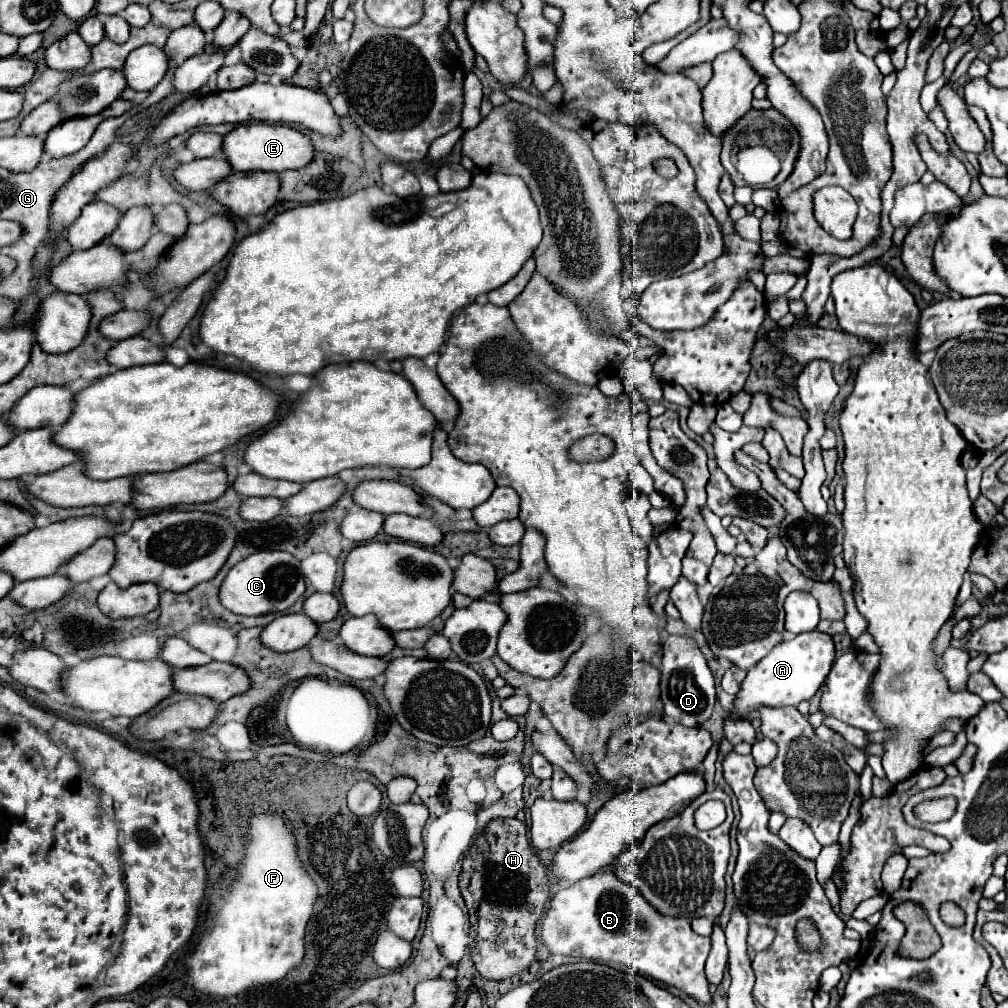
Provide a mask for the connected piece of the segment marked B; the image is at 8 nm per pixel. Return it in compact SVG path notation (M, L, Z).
M613 872L595 874L559 890L541 922L541 938L551 954L625 964L683 990L701 1006L713 1002L703 972L709 938L693 932L687 918L675 918L655 910L631 884Z

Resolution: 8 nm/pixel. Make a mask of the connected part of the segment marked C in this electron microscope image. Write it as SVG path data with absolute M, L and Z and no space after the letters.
M261 550L259 554L247 556L243 562L235 564L227 574L219 598L227 610L243 616L261 616L269 612L285 612L291 608L305 592L305 580L301 574L299 560L289 552Z

